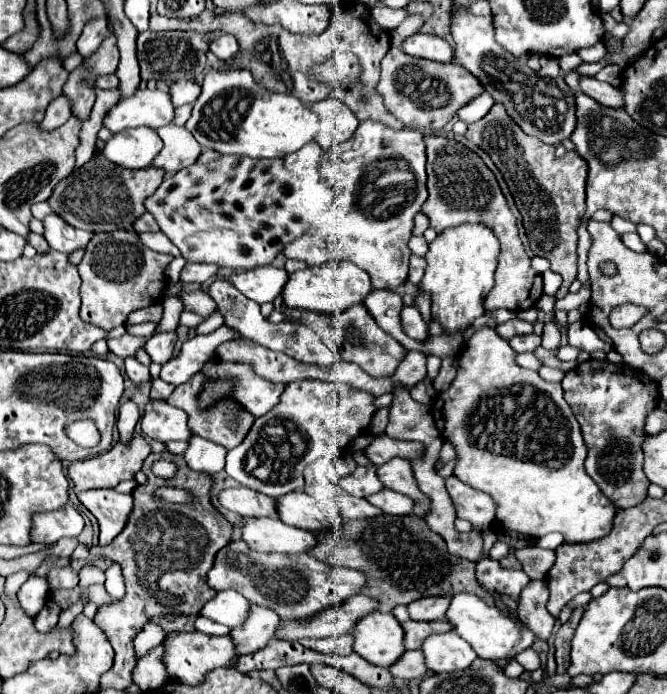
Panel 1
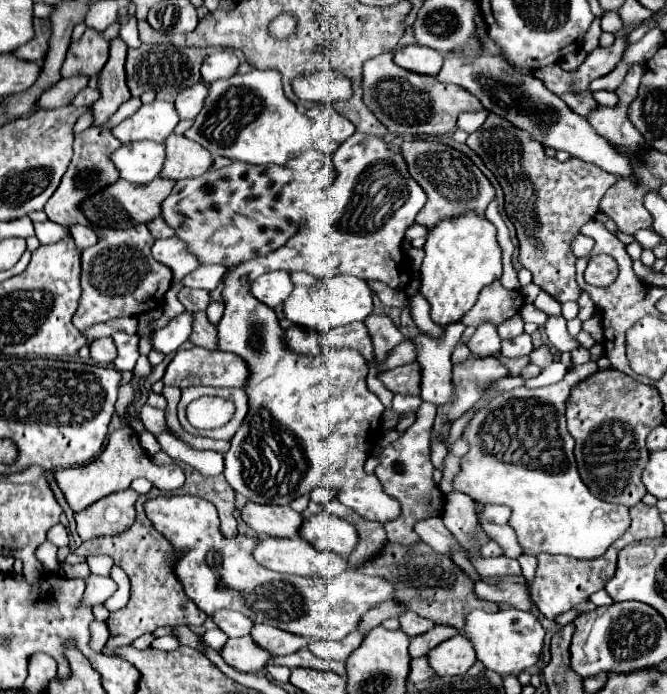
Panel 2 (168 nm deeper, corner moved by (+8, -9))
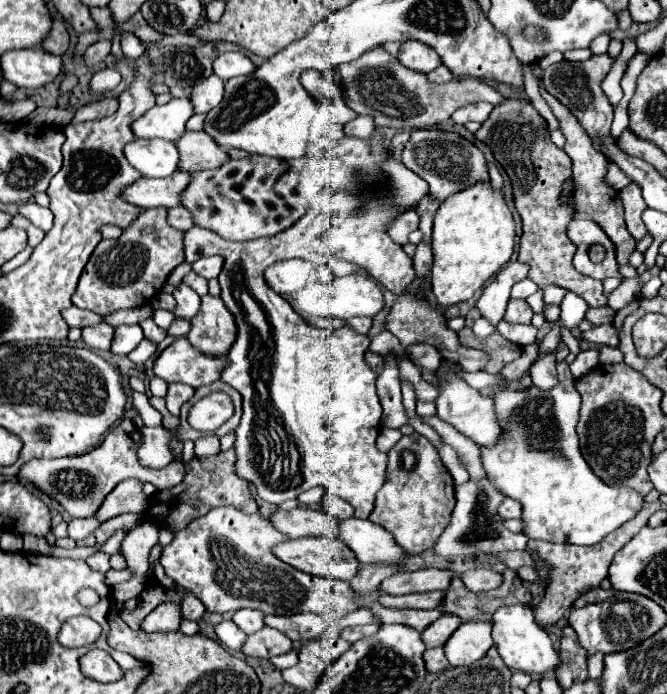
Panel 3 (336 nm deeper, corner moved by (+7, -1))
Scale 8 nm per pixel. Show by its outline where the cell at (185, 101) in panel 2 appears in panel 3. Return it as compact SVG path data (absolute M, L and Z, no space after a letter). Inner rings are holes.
M210 75L208 79L200 81L194 89L192 89L192 103L194 103L194 111L196 113L208 113L210 109L214 109L224 97L224 81L216 75Z

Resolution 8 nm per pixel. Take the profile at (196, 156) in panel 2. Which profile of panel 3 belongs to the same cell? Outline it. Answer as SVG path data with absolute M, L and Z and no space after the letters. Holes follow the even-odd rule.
M186 131L184 137L176 141L176 147L180 151L180 169L190 173L218 169L230 159L228 153L204 131Z

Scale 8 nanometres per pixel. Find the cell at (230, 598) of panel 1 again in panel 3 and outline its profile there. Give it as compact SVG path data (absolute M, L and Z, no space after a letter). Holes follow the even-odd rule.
M240 609L234 613L232 621L246 633L246 635L252 635L256 633L258 629L262 629L266 623L264 623L264 613L258 611L258 609Z

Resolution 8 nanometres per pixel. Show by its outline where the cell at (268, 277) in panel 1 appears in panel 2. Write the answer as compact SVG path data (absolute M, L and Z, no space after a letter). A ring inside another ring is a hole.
M287 271L265 273L249 285L249 293L257 301L265 303L267 307L275 307L275 305L283 303L289 297L291 289L293 289L293 283L291 283Z

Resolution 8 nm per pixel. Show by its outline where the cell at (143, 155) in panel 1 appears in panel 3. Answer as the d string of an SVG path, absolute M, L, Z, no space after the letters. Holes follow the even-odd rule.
M138 139L124 147L126 159L132 167L150 178L165 178L176 169L180 163L180 153L174 143L164 139Z

